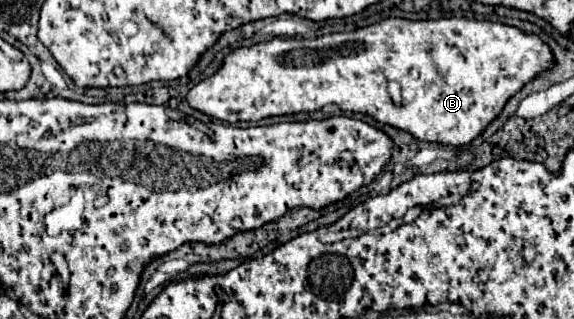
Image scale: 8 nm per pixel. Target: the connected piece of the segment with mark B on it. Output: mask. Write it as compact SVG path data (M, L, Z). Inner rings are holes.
M389 17L351 33L331 33L317 39L277 37L267 43L237 49L223 61L213 77L189 91L187 101L193 109L227 123L255 123L267 117L313 113L327 103L335 103L341 111L371 115L379 123L411 133L415 139L459 147L481 135L481 131L501 113L507 99L543 69L549 69L551 61L551 49L537 35L527 35L517 27L465 17L437 21ZM389 81L399 81L403 87L405 97L401 107L395 107L387 93Z

